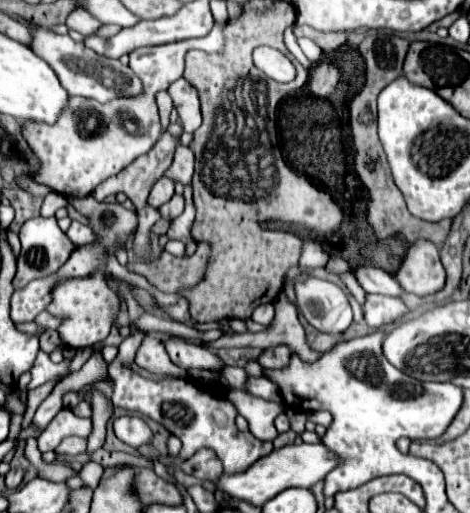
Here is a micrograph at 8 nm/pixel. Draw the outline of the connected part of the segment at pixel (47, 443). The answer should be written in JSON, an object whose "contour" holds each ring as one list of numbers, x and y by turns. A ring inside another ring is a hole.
{"contour":[[64,407,64,409,48,423,48,427,42,431,42,435,38,437,38,449,40,449,42,453,54,451,64,437,78,436,88,438,90,429,92,429,91,418,76,417,76,415,72,413,72,409]]}

